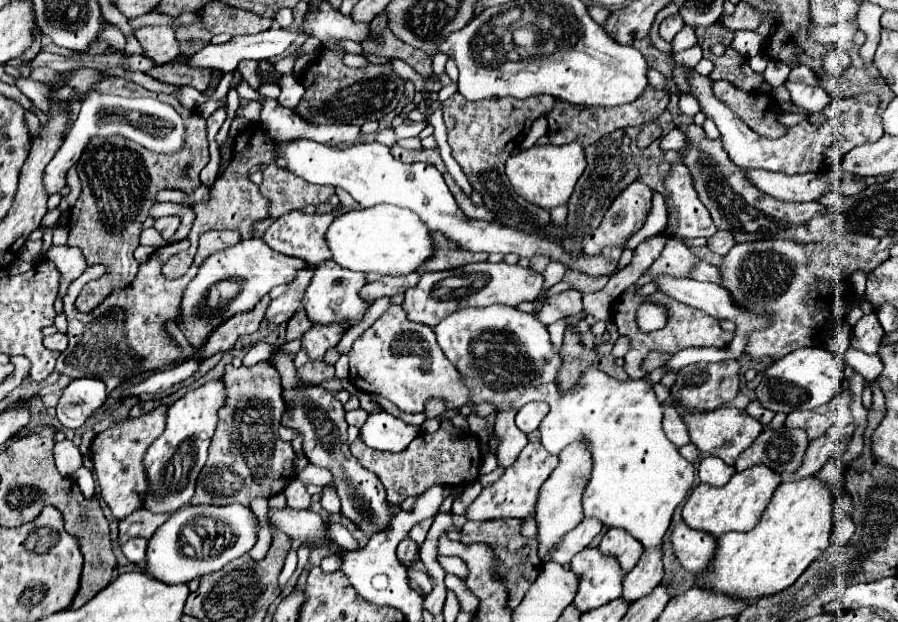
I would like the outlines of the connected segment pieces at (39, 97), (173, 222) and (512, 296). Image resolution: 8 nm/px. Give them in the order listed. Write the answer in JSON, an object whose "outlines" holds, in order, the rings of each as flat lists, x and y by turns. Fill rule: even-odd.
{"outlines":[[[17,77,15,85,35,103,35,107,45,115,49,114,50,92,47,86,40,82,35,82,30,78]],[[171,215,171,217,159,217,159,219,155,219,153,227,163,235,163,239,171,239,171,235,177,231,179,223,181,223,181,217,179,215]],[[471,263,459,269,421,273,417,287,405,293,403,309,409,315,409,319,413,319,413,323,425,323,427,327,435,327,443,317,447,317,457,309,487,307,493,303,515,307,521,301,535,301,537,295,541,293,541,287,543,287,543,277,533,269,509,263]]]}

